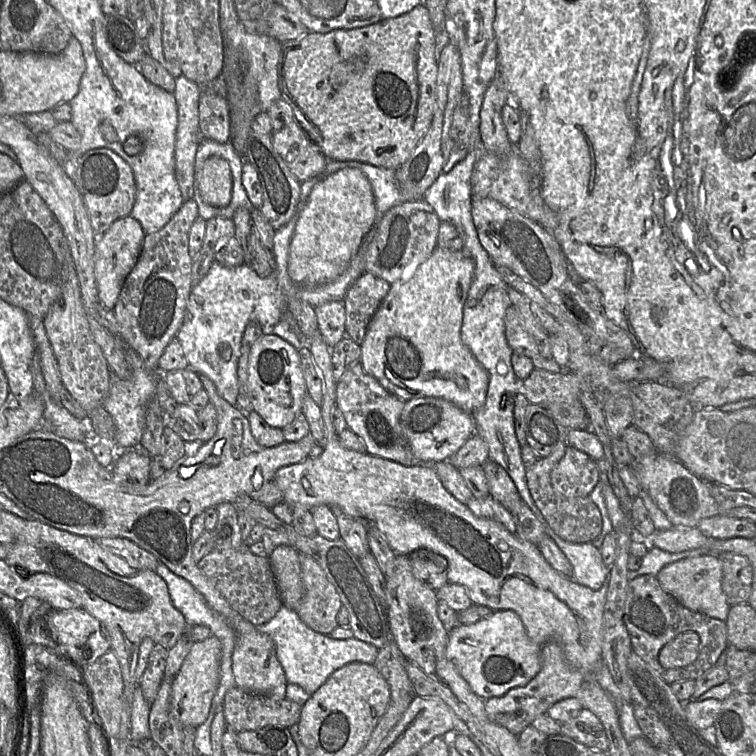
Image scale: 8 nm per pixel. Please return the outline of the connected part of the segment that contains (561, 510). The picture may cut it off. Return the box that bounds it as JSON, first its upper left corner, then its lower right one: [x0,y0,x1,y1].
[526,444,602,543]

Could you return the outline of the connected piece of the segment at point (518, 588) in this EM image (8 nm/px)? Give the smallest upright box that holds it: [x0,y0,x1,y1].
[273,330,608,674]

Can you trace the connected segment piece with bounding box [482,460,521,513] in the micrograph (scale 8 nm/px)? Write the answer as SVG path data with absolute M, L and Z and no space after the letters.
M486 460L482 469L488 482L490 496L510 513L516 513L520 508L521 496L508 473L491 460Z

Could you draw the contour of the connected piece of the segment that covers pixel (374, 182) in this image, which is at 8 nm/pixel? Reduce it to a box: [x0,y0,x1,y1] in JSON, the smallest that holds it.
[335,161,407,250]

